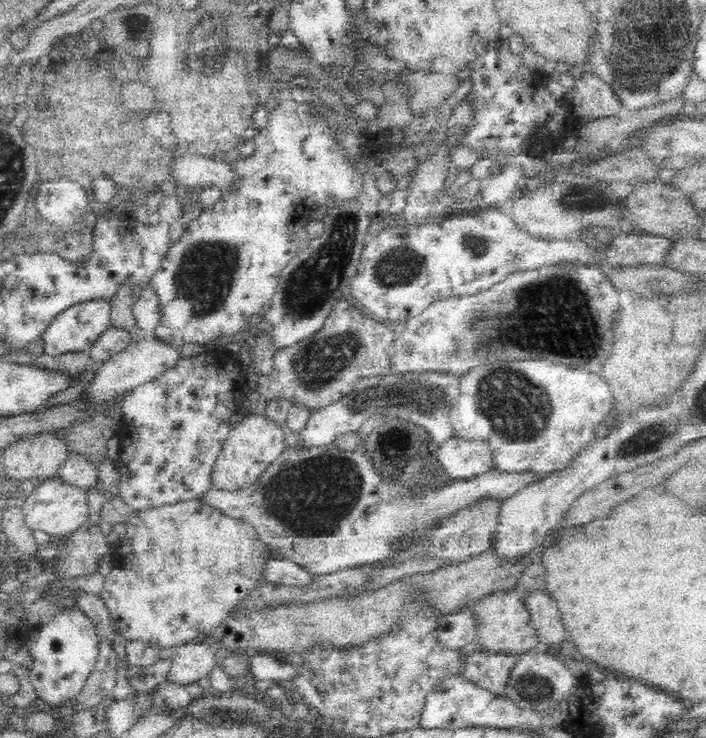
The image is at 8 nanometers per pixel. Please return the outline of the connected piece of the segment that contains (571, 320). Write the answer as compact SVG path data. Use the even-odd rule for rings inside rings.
M560 264L528 272L514 272L506 280L494 284L489 291L478 292L476 296L458 296L435 301L418 316L409 318L397 332L393 348L389 351L389 372L402 375L444 370L458 378L472 366L488 364L494 360L540 358L600 375L610 354L610 322L616 308L618 292L606 275L605 267ZM458 343L460 348L455 350Z

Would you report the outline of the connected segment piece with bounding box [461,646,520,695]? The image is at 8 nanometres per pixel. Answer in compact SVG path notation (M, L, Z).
M479 646L472 656L464 658L465 664L461 672L472 683L491 690L493 694L504 695L506 681L519 658L516 654L489 652Z

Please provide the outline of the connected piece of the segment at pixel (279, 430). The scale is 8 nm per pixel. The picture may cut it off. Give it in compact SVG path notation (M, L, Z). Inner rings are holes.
M242 413L233 423L211 474L211 488L239 489L256 482L257 478L287 448L285 425L264 414Z

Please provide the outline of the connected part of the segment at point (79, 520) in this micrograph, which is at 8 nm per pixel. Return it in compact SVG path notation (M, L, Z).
M48 478L40 482L20 508L28 528L40 530L52 536L66 535L80 530L82 524L88 524L90 514L87 490L65 483L59 478Z

